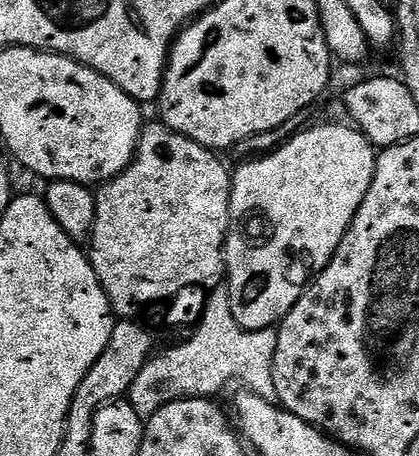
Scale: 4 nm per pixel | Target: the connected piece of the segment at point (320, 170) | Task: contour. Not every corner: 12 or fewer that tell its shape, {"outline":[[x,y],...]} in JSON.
{"outline":[[302,129],[231,174],[225,268],[245,330],[335,256],[378,151]]}

